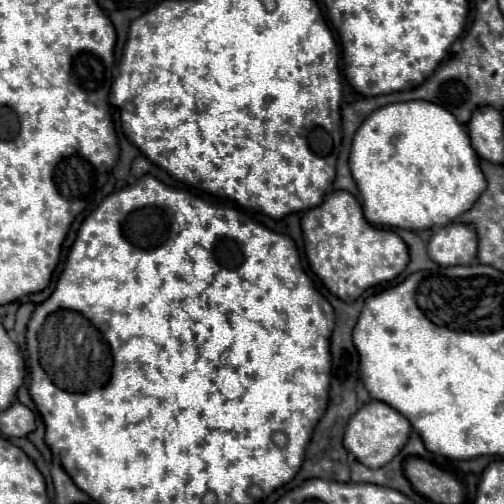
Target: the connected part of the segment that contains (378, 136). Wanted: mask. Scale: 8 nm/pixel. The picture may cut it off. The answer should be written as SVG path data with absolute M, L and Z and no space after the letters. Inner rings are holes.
M425 100L387 104L367 116L355 132L349 166L361 192L365 218L377 226L405 230L447 226L459 214L467 212L487 186L479 168L479 158L469 142L467 130L449 110Z

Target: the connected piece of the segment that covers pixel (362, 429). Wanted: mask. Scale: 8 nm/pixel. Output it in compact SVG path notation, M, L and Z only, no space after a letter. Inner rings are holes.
M369 402L361 410L357 410L355 416L351 416L345 436L343 436L343 446L367 468L381 468L387 462L393 460L393 456L399 454L399 450L405 446L409 438L411 426L409 420L403 414L397 414L389 404L385 402Z

